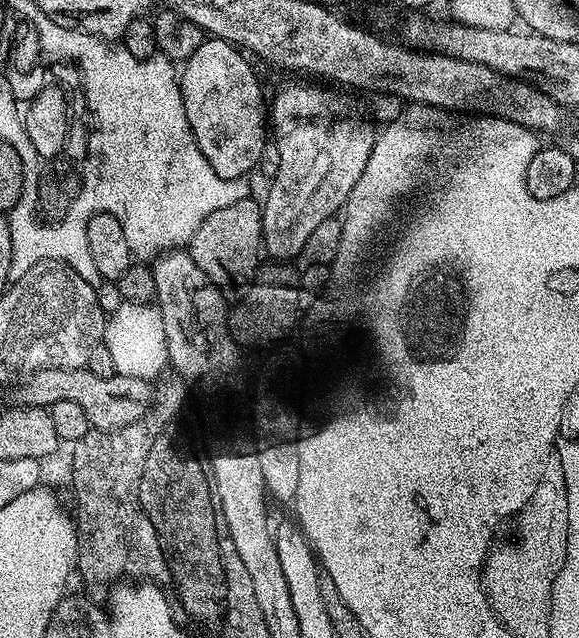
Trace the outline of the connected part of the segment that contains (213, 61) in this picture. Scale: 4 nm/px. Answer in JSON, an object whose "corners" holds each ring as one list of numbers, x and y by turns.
{"corners":[[208,36,198,52,183,62,178,74,186,120,190,120,198,148,202,148,202,156,210,160,210,168,223,178,251,175,270,141,266,94,264,98,260,91,260,78,247,60,232,43]]}

